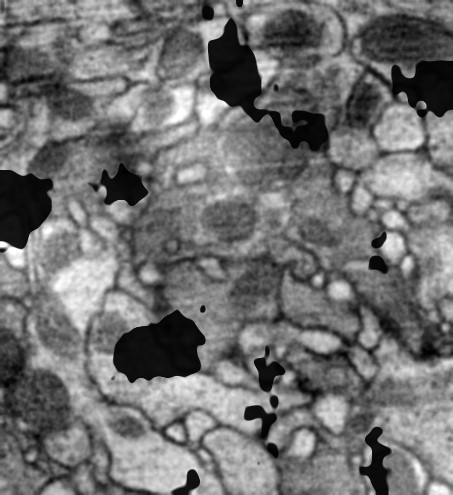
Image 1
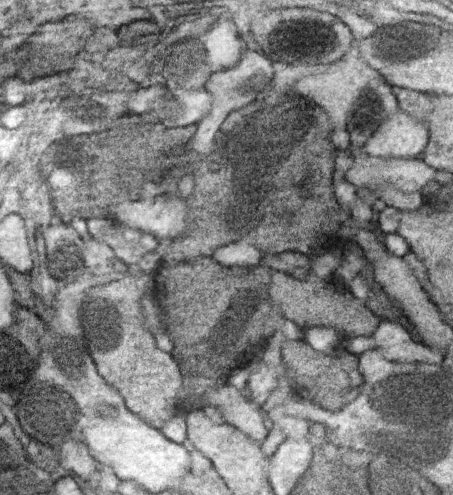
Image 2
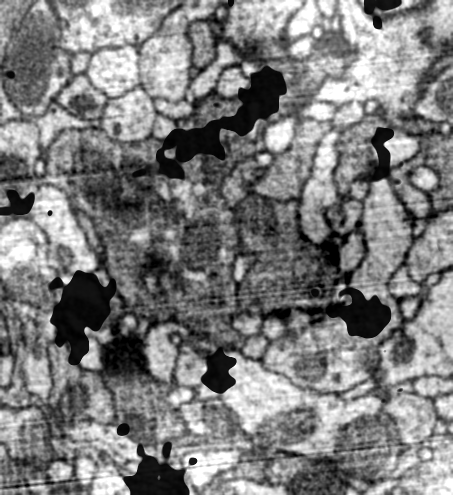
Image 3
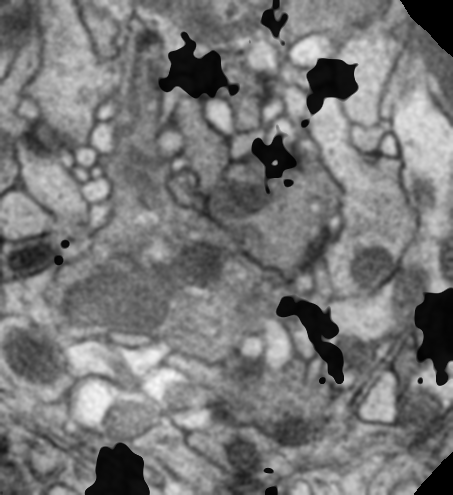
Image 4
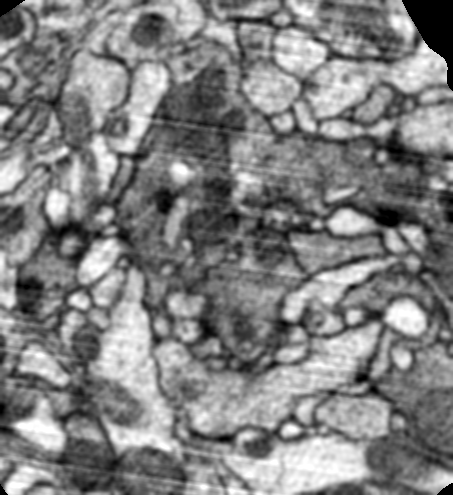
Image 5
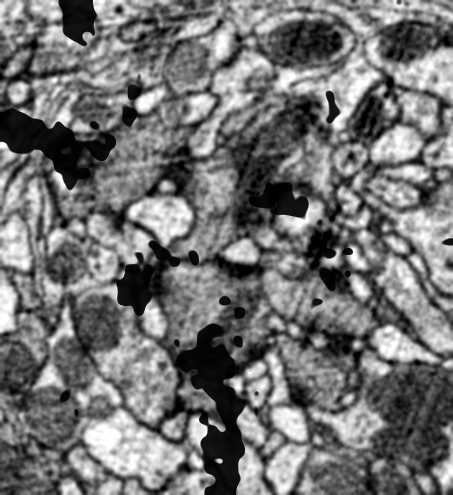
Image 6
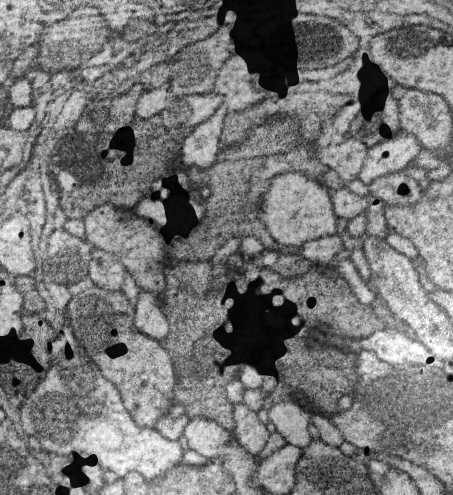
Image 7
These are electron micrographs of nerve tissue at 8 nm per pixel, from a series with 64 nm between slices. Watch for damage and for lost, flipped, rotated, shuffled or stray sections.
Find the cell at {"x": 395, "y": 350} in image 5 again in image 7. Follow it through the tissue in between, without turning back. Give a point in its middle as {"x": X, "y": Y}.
{"x": 277, "y": 474}

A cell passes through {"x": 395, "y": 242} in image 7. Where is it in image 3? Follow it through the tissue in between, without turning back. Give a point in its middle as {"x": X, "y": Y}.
{"x": 232, "y": 82}

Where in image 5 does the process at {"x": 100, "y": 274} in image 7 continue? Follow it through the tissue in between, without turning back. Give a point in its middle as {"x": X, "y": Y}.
{"x": 97, "y": 316}

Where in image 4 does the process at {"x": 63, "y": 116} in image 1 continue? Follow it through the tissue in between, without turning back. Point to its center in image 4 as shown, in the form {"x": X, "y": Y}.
{"x": 237, "y": 449}

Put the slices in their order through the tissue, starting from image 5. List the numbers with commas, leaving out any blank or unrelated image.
5, 3, 1, 4, 2, 6, 7

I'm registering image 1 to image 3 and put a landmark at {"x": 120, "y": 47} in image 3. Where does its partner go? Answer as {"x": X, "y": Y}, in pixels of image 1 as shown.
{"x": 422, "y": 132}

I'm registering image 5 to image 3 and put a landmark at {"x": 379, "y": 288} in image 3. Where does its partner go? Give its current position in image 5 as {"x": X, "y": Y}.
{"x": 287, "y": 394}

